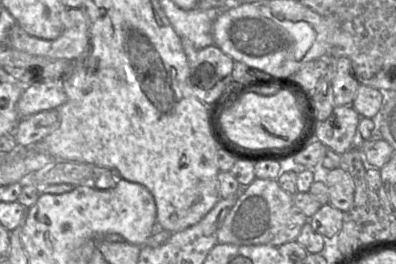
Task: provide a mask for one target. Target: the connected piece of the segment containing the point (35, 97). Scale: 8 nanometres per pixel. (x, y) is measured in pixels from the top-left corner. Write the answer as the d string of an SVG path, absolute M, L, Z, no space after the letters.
M62 79L31 84L24 87L17 112L22 119L41 111L59 109L66 100Z

